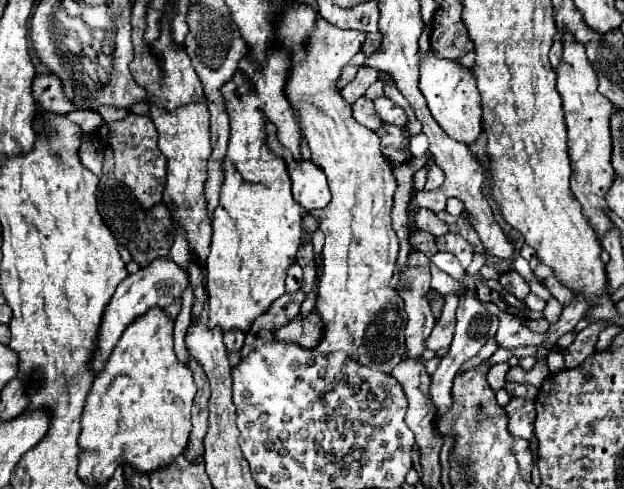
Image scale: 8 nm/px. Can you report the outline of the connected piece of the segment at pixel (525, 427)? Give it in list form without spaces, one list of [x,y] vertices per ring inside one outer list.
[[[513,397],[511,403],[504,407],[509,415],[509,431],[517,437],[531,439],[535,423],[535,401]]]

